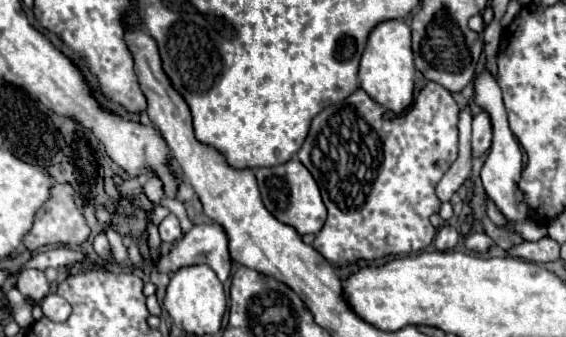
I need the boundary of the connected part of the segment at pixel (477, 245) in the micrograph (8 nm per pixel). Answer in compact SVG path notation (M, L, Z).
M473 232L467 236L465 246L473 252L487 252L493 246L493 240L485 232Z

